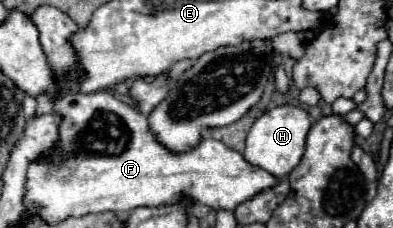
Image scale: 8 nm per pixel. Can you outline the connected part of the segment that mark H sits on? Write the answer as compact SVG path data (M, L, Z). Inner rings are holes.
M281 105L281 107L269 109L253 123L253 127L247 135L247 147L243 151L243 157L249 163L269 171L275 177L287 177L291 173L291 169L303 157L305 137L309 133L309 129L311 129L311 119L305 109L295 107L295 105Z

